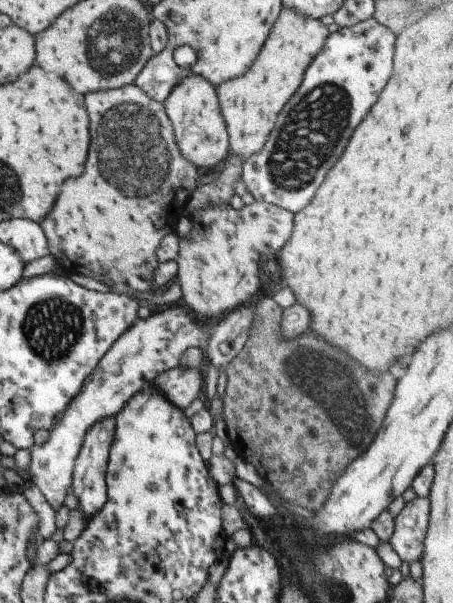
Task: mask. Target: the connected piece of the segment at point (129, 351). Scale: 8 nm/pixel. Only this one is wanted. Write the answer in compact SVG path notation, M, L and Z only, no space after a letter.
M171 306L161 312L155 312L154 309L145 319L137 317L115 339L83 381L79 392L69 401L61 420L48 430L47 442L42 445L33 444L29 448L30 462L27 470L30 472L30 482L39 488L54 511L64 505L71 484L73 463L85 431L99 419L117 414L128 398L153 382L158 374L174 369L179 356L187 348L200 348L207 354L208 340L215 324L211 320L193 322L187 310L181 306Z

